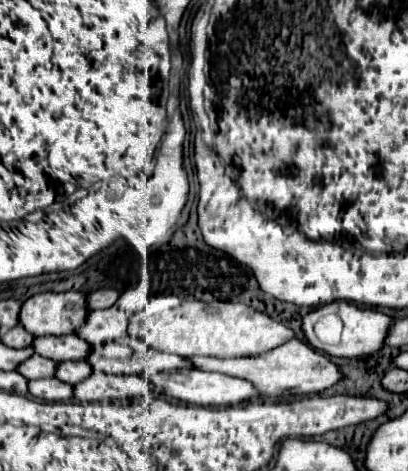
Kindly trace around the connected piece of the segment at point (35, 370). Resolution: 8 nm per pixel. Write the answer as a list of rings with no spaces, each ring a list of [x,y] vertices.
[[[34,354],[30,360],[22,362],[18,366],[18,372],[22,376],[26,376],[28,380],[38,380],[38,378],[52,378],[56,372],[56,362],[54,360],[46,360],[44,356]]]

